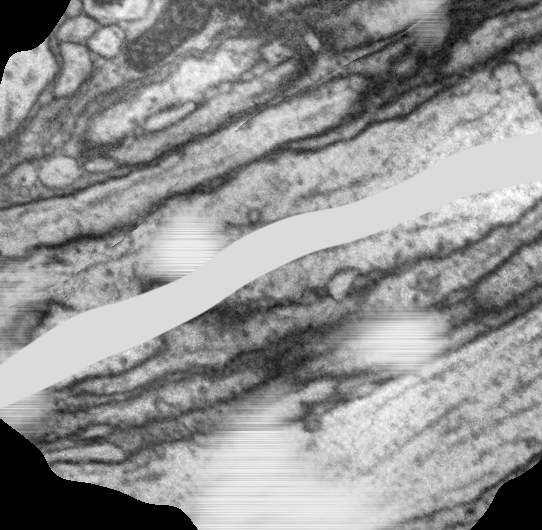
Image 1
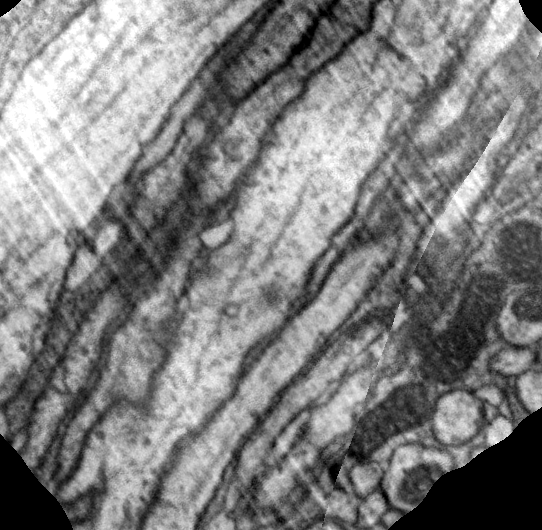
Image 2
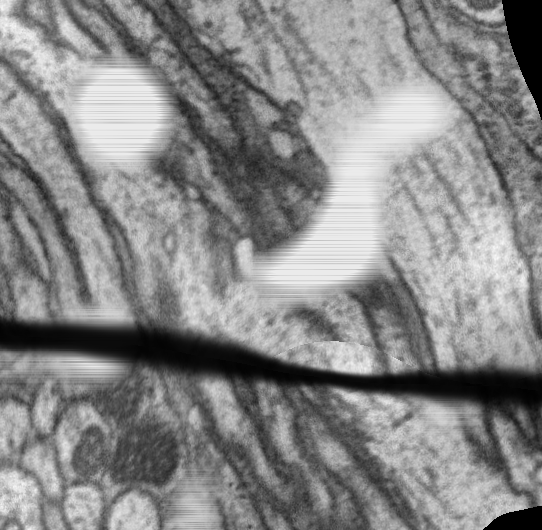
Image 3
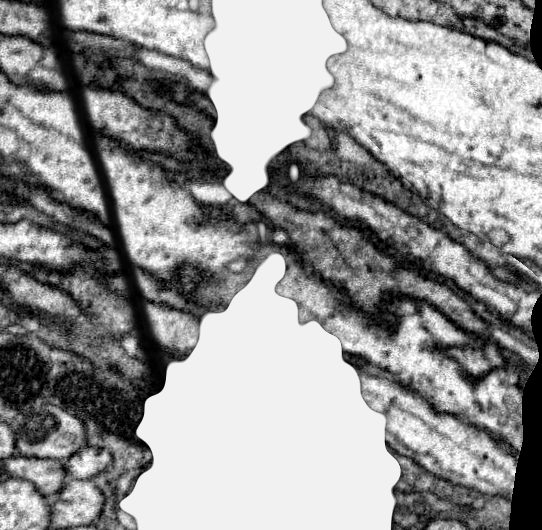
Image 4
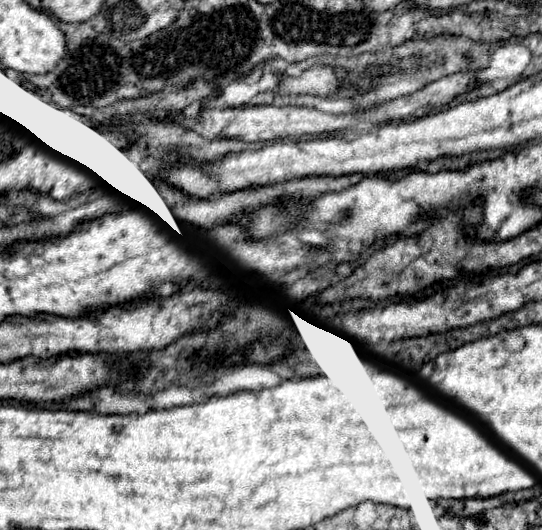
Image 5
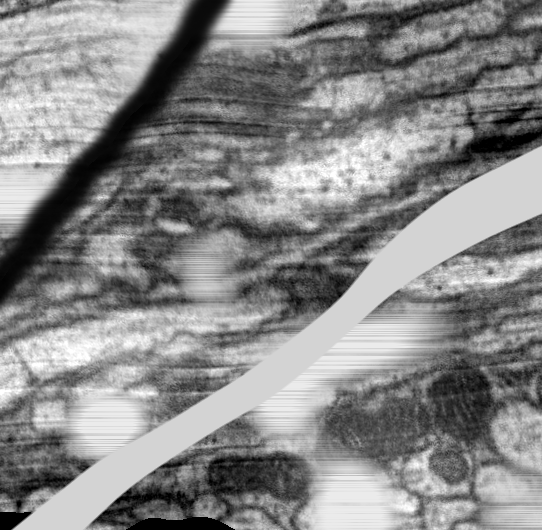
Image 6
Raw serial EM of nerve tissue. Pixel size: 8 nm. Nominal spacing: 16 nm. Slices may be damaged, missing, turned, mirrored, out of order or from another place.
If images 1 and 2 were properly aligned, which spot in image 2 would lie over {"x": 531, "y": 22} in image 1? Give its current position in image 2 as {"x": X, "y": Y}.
{"x": 469, "y": 71}

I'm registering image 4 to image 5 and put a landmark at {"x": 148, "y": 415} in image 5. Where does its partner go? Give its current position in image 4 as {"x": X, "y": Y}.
{"x": 133, "y": 39}

